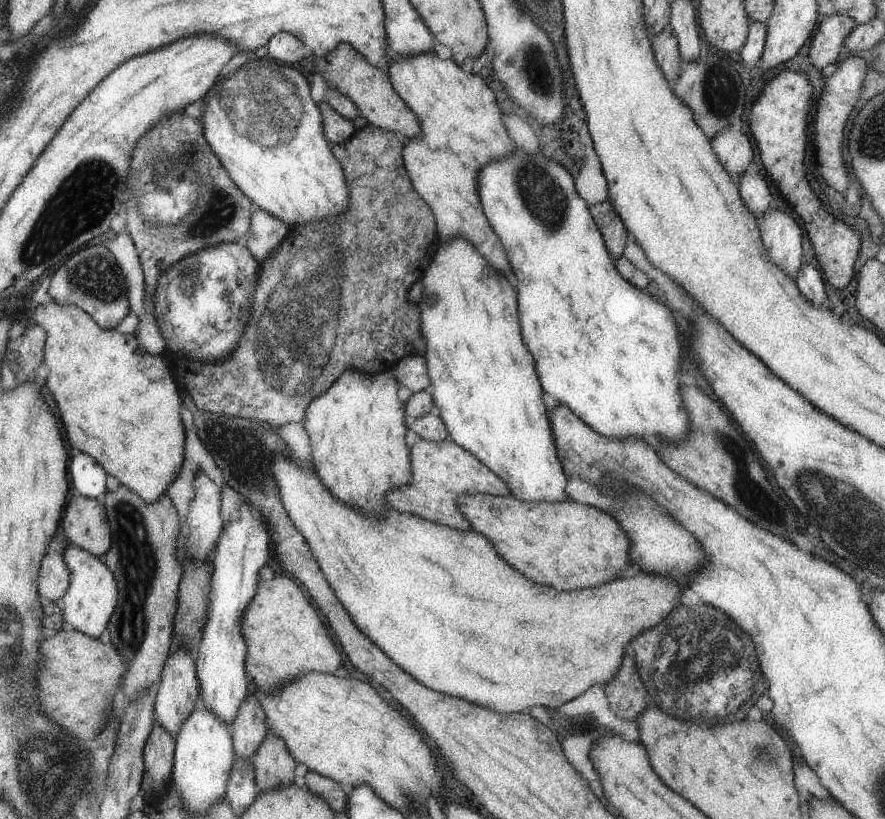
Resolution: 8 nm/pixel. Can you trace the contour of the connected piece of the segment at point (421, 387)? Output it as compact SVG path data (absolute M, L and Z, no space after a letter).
M422 355L405 356L391 370L395 379L413 393L430 390L431 380L427 373L427 362Z

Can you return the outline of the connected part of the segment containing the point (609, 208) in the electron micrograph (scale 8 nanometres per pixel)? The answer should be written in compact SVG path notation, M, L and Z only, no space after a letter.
M610 201L590 205L589 209L598 225L598 230L602 233L607 251L613 260L617 261L623 256L627 245L628 232L626 225L622 222Z

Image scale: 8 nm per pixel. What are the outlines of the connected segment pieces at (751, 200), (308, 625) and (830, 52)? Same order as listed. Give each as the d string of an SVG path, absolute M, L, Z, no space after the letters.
M749 168L741 174L737 182L740 196L750 214L755 216L756 220L761 219L772 208L770 204L773 201L766 178L758 172L757 168Z
M286 576L262 579L258 584L257 593L241 620L241 633L248 643L245 666L254 679L256 690L271 693L308 673L333 675L341 667L342 656L302 588Z
M834 14L831 17L821 17L818 28L812 33L808 58L818 70L822 70L828 64L834 64L840 58L844 39L857 25L850 17Z

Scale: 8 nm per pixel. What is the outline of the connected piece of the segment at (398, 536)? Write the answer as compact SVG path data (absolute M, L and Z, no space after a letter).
M275 455L271 469L277 480L279 493L289 517L305 541L310 544L310 550L314 550L314 558L318 558L318 566L322 566L322 574L326 574L326 578L330 578L330 586L334 586L336 598L342 602L342 606L346 608L346 612L350 614L350 618L358 626L358 630L362 630L362 634L365 634L380 650L383 650L390 660L393 660L402 670L405 670L424 686L445 695L450 694L451 697L456 696L456 698L468 700L472 704L480 704L494 712L524 713L524 710L528 710L532 706L558 708L564 702L584 694L594 685L604 688L620 670L627 647L631 646L634 638L655 627L658 622L662 622L662 618L666 618L666 614L670 614L672 608L676 608L682 598L680 596L682 588L678 586L678 582L674 582L672 578L646 574L646 572L640 572L634 578L618 578L610 584L600 586L600 588L558 592L554 588L530 582L526 576L522 576L518 570L514 570L506 560L502 560L500 554L496 554L496 548L485 536L474 530L456 530L414 515L399 513L390 506L387 506L380 517L367 517L337 499L319 476L304 468L300 460L295 458L290 460L288 455Z

